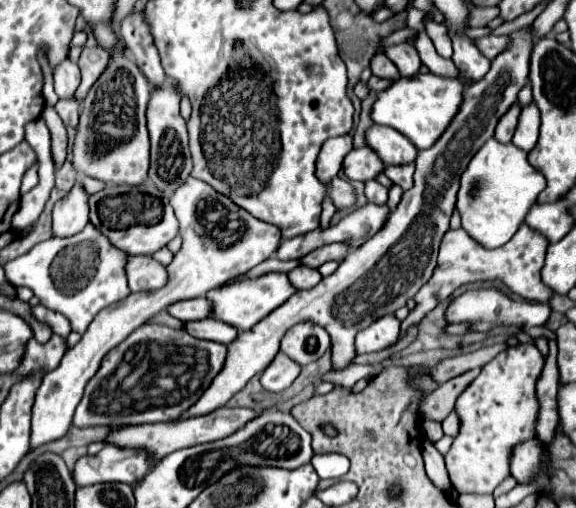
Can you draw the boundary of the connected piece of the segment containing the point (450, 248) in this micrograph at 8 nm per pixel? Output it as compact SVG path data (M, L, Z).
M526 224L520 226L520 230L500 248L488 250L474 242L462 228L458 230L448 230L442 244L440 244L440 254L438 254L438 266L434 270L434 276L420 288L416 294L416 308L408 314L408 318L402 322L402 334L406 334L406 328L420 322L440 300L446 300L458 286L478 282L478 280L502 280L512 292L520 294L526 300L542 302L548 304L554 296L554 290L544 286L540 278L540 270L544 266L544 256L546 256L548 242L544 236L538 232L530 230Z

